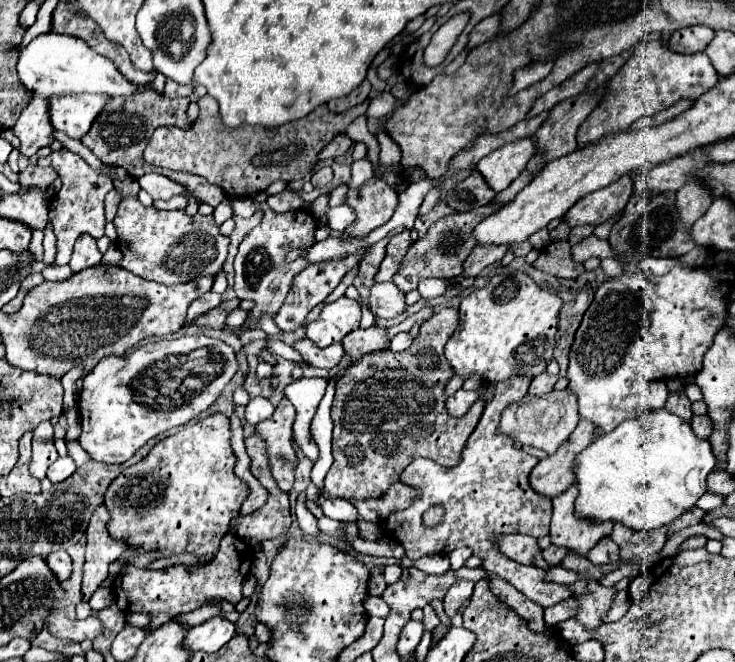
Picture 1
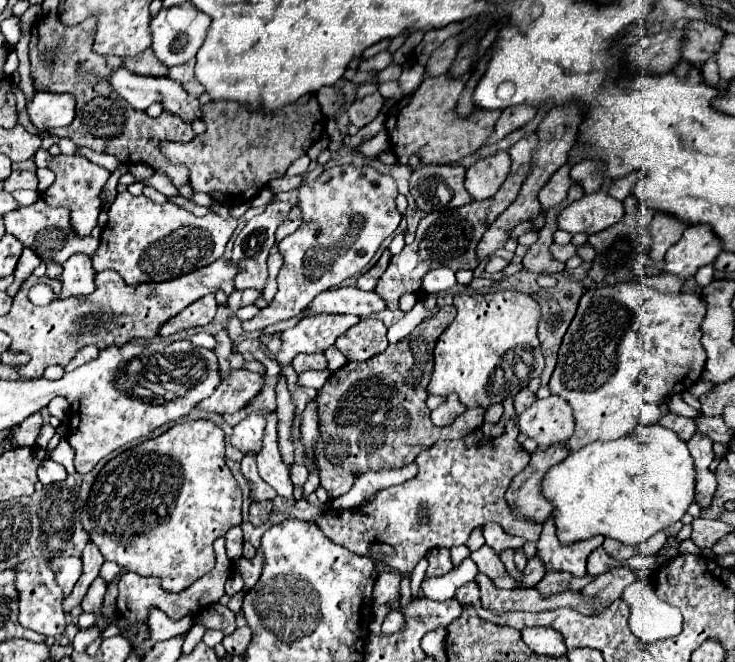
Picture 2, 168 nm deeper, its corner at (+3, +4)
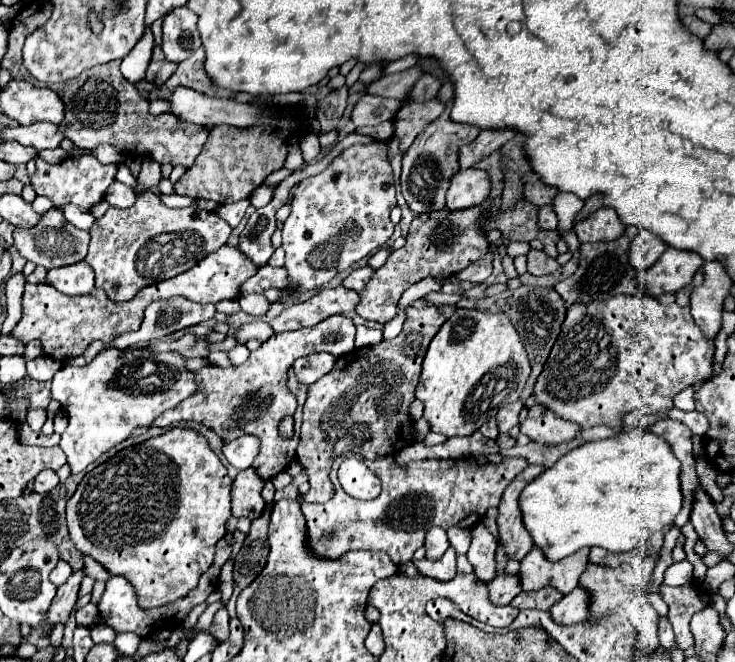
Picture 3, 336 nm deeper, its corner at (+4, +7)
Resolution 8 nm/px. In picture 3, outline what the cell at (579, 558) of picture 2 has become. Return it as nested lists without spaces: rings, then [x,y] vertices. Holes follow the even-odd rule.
[[[534,547],[522,561],[520,561],[520,587],[522,591],[540,591],[542,587],[556,587],[562,595],[568,595],[574,587],[578,587],[578,579],[588,565],[588,551],[580,549],[574,555],[550,563],[542,555],[538,547]]]

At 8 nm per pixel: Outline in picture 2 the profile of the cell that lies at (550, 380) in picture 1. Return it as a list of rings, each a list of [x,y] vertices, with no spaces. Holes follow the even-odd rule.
[[[523,388],[517,396],[515,396],[515,412],[521,414],[529,404],[533,404],[537,400],[537,396],[529,390],[529,388]]]

